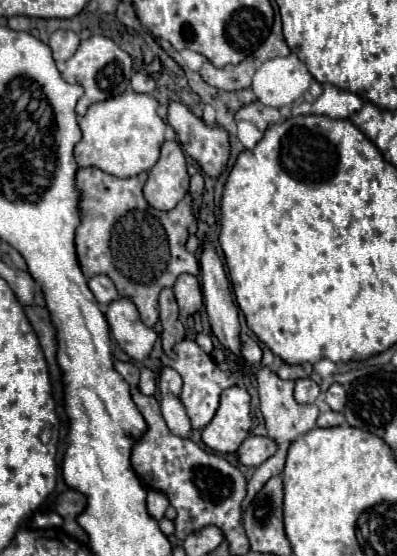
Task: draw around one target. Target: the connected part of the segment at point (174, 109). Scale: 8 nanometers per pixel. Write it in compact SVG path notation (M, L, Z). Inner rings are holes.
M172 101L170 107L168 107L168 123L174 127L174 131L178 133L178 139L184 147L184 151L202 167L202 171L216 179L218 175L222 175L226 171L226 165L228 165L228 159L230 159L230 139L228 139L228 133L224 131L224 127L220 125L206 125L200 117L196 117L186 105L178 103L178 101Z

